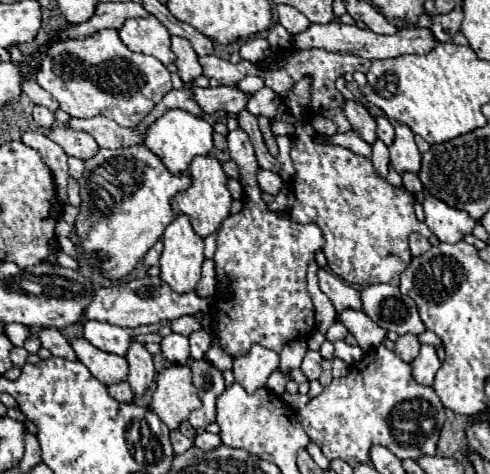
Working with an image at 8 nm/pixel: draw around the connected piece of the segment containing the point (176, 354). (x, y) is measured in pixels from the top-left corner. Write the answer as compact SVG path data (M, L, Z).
M171 333L161 341L161 353L175 365L185 365L189 359L189 339L179 333Z

